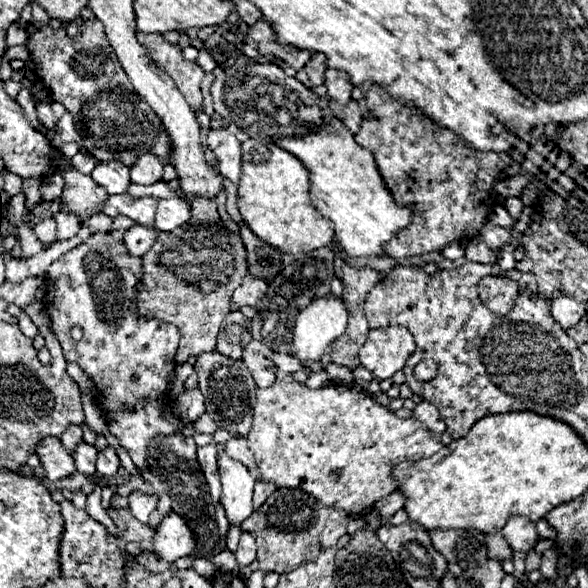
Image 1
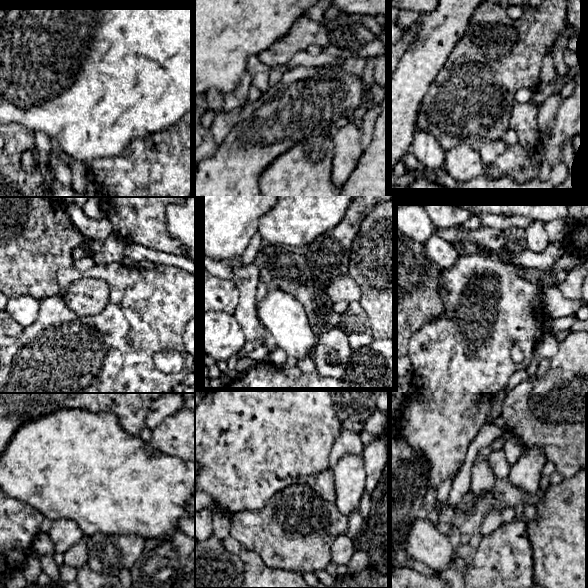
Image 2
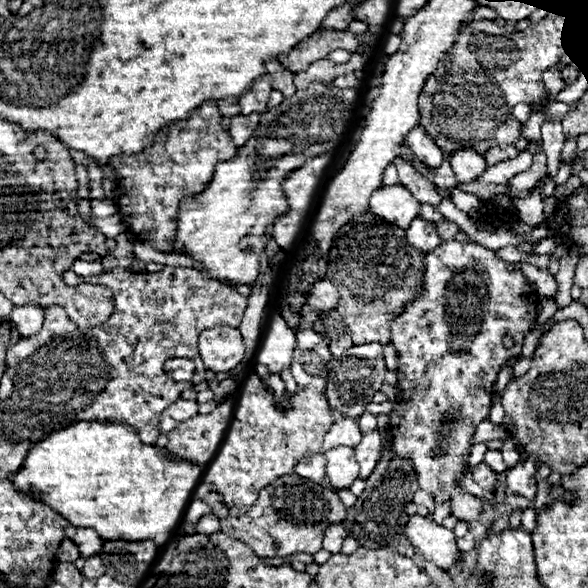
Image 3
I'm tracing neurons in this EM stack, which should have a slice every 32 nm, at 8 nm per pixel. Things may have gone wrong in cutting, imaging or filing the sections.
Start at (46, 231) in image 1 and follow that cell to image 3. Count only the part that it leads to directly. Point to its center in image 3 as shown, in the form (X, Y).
(530, 209)

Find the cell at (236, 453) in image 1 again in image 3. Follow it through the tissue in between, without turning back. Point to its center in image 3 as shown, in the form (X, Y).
(346, 432)

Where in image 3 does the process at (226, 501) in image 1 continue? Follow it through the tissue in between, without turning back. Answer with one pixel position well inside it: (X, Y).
(341, 469)

